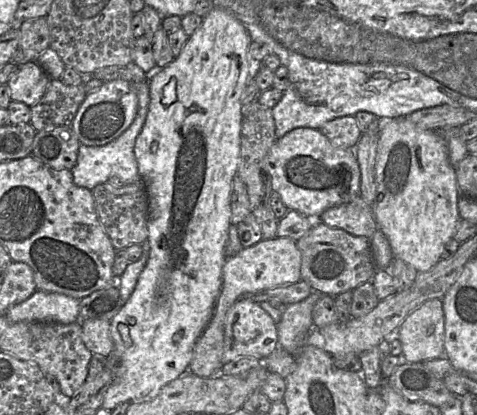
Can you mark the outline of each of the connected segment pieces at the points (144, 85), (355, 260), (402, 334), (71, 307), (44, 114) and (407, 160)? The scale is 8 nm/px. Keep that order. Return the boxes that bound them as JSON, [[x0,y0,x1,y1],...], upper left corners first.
[[71,81,150,191],[296,222,377,297],[396,299,445,363],[5,290,80,324],[31,79,86,132],[371,119,461,273]]

